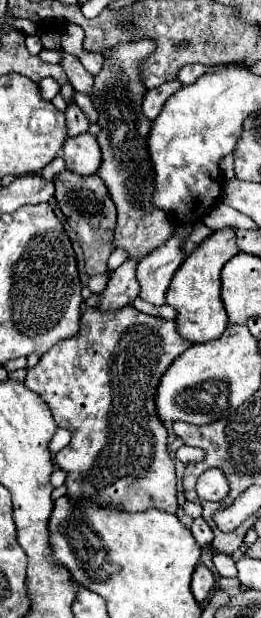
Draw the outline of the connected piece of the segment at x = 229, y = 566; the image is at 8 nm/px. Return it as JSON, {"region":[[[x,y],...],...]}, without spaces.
{"region":[[[214,550],[214,558],[212,560],[214,560],[214,566],[216,566],[220,576],[236,576],[236,572],[234,572],[236,570],[236,562],[234,562],[232,556]]]}

